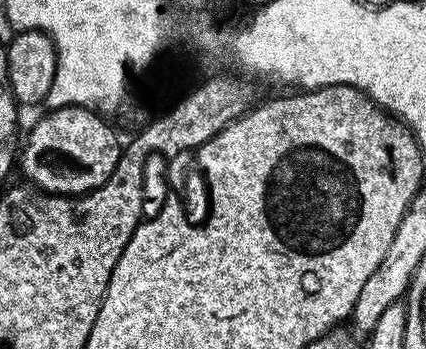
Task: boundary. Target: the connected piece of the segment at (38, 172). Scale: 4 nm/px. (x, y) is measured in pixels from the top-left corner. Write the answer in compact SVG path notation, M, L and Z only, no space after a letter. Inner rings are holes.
M69 105L63 109L52 109L30 129L26 146L20 149L22 173L31 186L44 193L77 195L90 193L107 181L120 159L123 146L118 137L95 110Z

